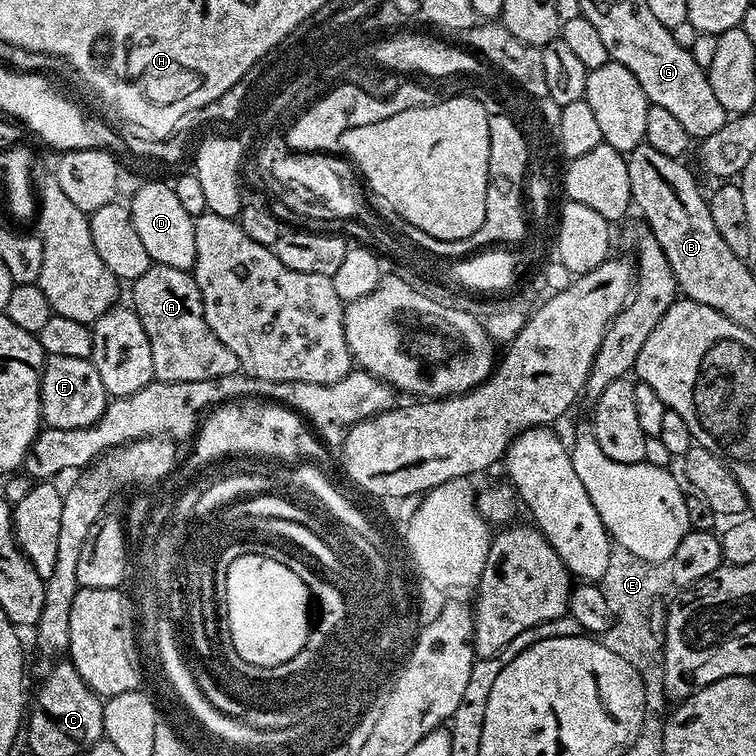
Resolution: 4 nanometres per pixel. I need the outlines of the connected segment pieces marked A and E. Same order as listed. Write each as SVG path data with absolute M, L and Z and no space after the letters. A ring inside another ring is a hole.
M153 263L142 278L131 281L130 288L131 307L135 308L146 330L146 338L150 338L157 381L170 384L202 382L223 376L235 377L241 371L238 358L234 358L234 350L222 346L214 330L210 330L204 317L202 294L191 271Z
M616 546L610 554L610 566L602 581L606 606L612 612L612 618L617 630L603 633L603 643L614 649L627 660L640 662L643 656L652 656L661 651L662 644L651 632L649 616L657 607L658 599L667 588L670 588L670 572L667 567L651 564L649 560L638 558L638 554L630 554L630 550Z

